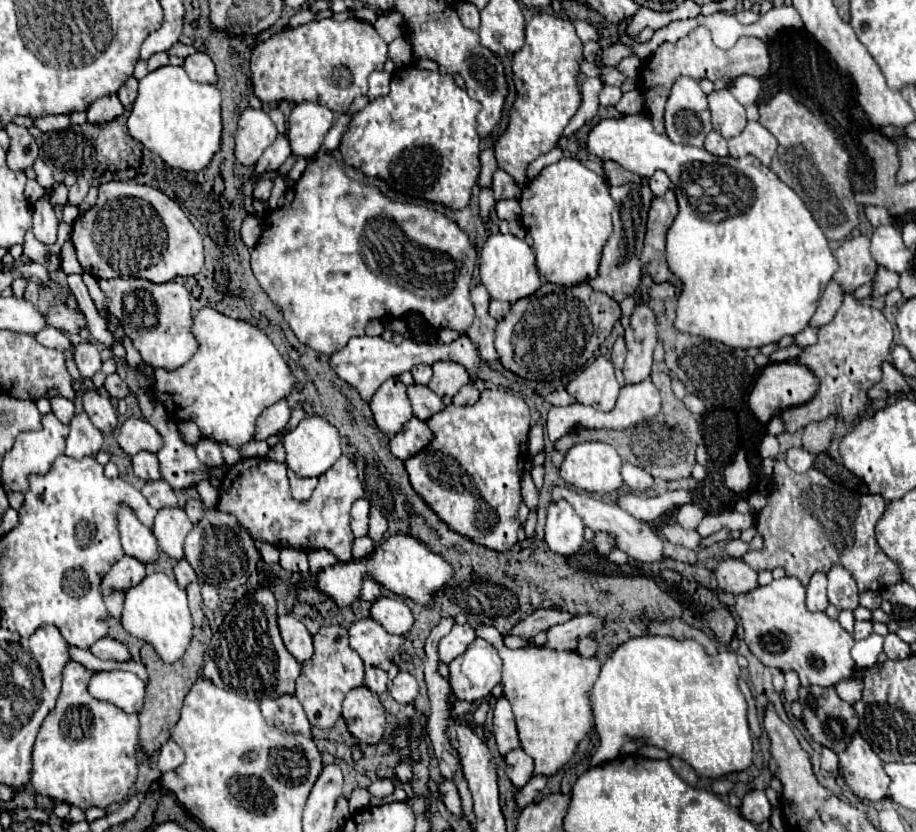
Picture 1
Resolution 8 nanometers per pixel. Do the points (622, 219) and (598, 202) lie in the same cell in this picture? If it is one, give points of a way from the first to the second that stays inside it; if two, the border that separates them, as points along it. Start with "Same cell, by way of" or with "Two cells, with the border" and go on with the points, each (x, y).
Two cells, with the border (587, 281), (589, 278), (594, 278), (597, 275), (602, 249), (605, 247), (613, 231), (612, 213), (614, 210), (614, 200), (610, 195), (609, 185)

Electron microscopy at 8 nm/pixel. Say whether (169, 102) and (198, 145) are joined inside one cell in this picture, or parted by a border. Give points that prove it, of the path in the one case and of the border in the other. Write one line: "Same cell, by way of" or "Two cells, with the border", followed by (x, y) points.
Same cell, by way of (181, 111)

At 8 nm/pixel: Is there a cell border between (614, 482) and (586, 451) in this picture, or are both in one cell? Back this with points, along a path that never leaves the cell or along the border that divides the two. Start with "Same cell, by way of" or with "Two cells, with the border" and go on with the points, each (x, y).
Same cell, by way of (590, 465)

